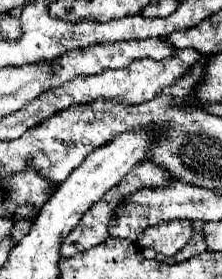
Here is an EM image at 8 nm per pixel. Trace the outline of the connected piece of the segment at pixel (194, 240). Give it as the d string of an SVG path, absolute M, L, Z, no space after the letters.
M191 223L193 225L193 237L191 237L191 241L181 249L181 251L177 251L175 253L175 261L187 261L187 259L191 259L191 257L195 257L195 255L201 255L203 251L205 251L205 245L203 245L203 237L201 237L201 223Z

